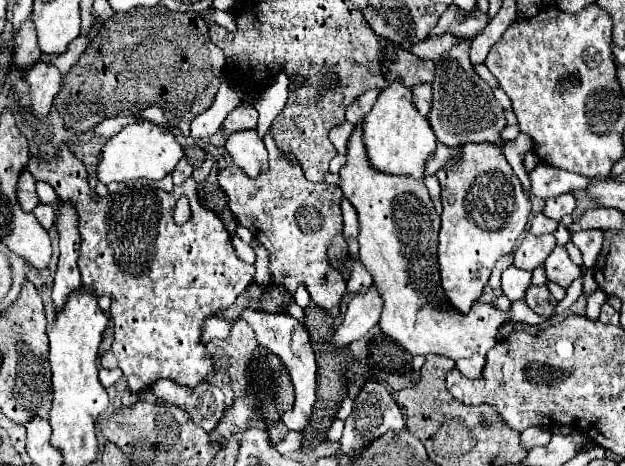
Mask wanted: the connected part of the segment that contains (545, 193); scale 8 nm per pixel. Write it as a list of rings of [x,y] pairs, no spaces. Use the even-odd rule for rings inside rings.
[[[545,163],[537,165],[529,173],[529,181],[531,181],[531,195],[537,195],[541,199],[549,199],[567,191],[585,189],[585,185],[589,185],[589,177],[571,171],[561,171]]]

